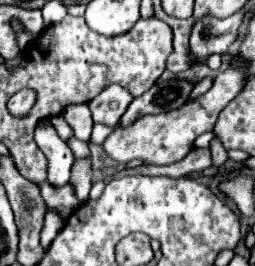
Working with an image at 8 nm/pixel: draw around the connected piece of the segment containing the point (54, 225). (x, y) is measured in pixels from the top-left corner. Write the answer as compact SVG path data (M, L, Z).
M48 210L46 222L44 222L44 230L42 230L42 238L40 238L40 244L42 244L44 250L52 244L52 240L54 240L56 234L62 230L62 226L64 226L64 222L60 220L60 216L58 216L56 212Z

